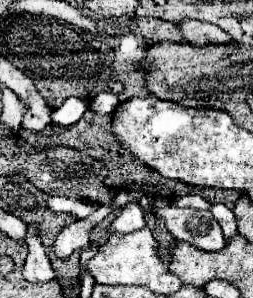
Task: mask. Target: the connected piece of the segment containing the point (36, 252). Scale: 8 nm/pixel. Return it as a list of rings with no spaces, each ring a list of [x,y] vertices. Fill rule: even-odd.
[[[28,224],[28,258],[24,264],[24,278],[28,278],[28,282],[46,282],[50,278],[56,278],[48,254],[44,250],[44,246],[40,244],[40,234],[38,234],[38,224]]]

